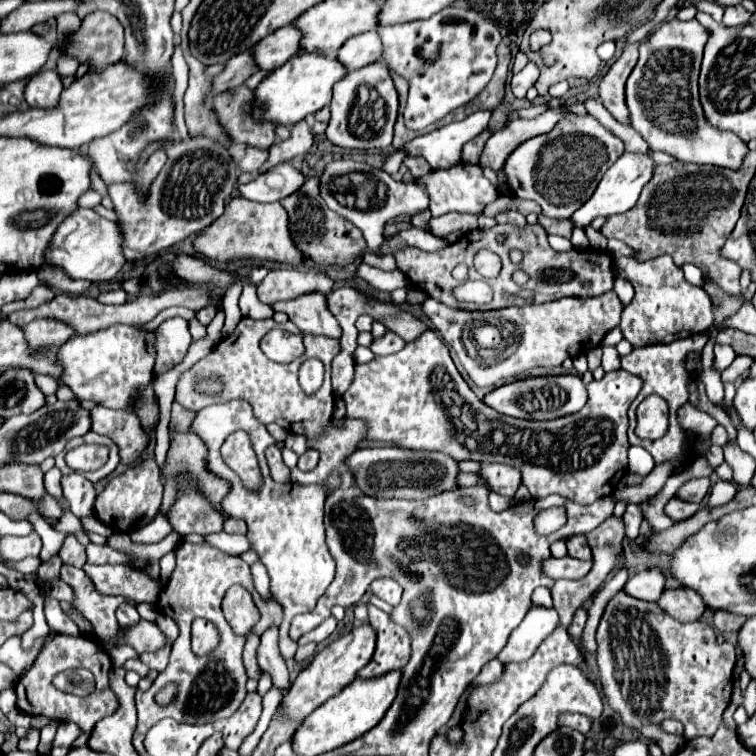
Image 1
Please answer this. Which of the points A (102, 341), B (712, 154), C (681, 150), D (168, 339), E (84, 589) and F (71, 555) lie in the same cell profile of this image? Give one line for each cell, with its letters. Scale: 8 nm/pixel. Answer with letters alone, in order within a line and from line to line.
A
B C
D
E
F

